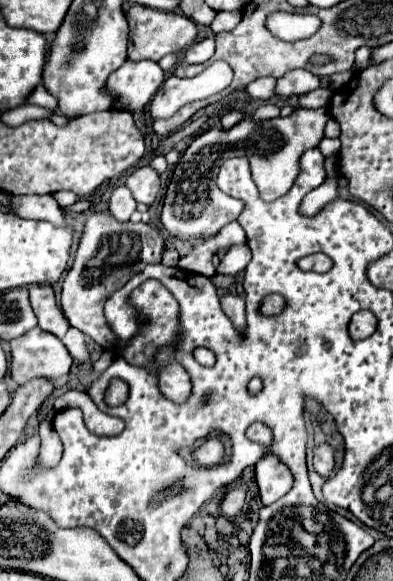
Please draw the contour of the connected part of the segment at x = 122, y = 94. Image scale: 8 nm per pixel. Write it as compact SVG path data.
M126 61L108 77L116 109L136 111L136 99L152 99L160 89L164 71L154 61Z

